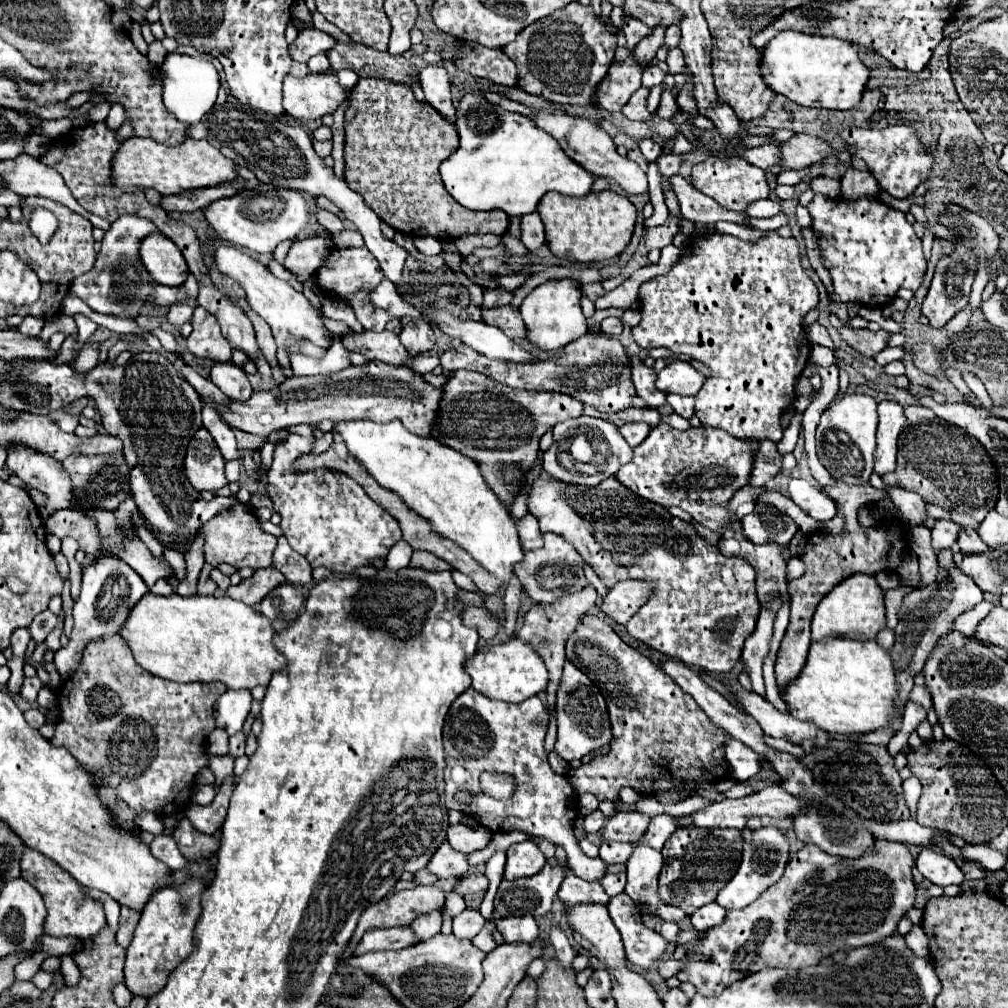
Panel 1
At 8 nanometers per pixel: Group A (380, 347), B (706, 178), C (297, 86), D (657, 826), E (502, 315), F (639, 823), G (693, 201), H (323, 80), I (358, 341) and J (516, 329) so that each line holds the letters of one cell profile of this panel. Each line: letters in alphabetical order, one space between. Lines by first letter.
A I
B
C H
D
E J
F
G

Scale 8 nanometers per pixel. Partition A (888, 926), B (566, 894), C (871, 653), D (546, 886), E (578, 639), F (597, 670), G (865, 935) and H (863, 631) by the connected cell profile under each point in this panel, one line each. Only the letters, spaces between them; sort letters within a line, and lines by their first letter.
A G
B
C
D
E F
H

